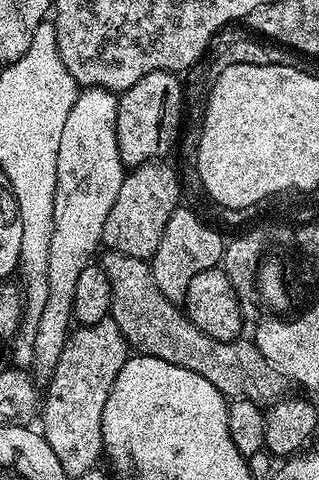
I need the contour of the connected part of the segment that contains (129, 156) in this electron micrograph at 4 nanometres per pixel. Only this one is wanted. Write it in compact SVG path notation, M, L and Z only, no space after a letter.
M171 71L146 73L142 81L134 81L118 99L118 153L125 168L141 167L143 163L160 161L168 150L175 148L181 134L182 112L185 110L181 80Z

